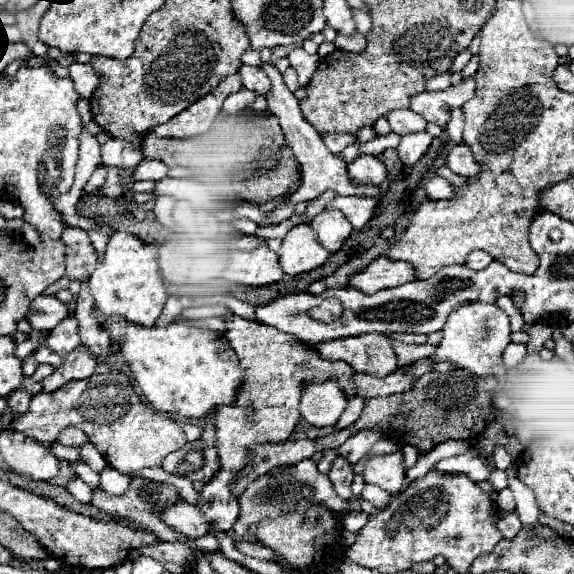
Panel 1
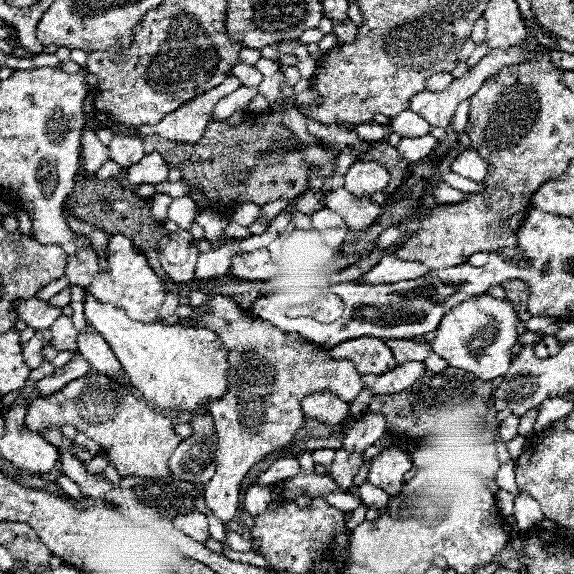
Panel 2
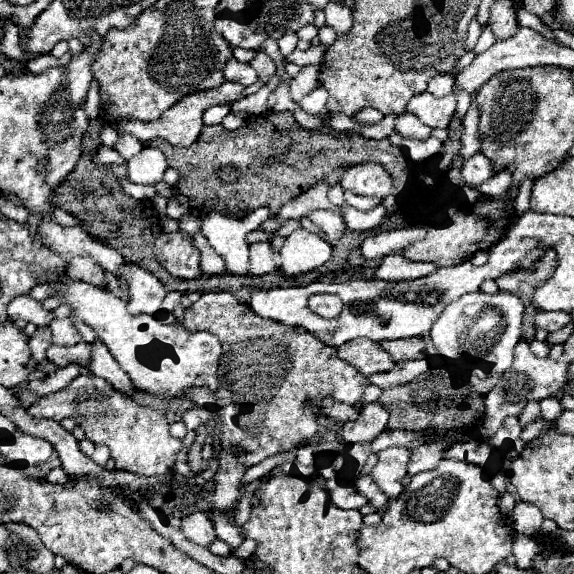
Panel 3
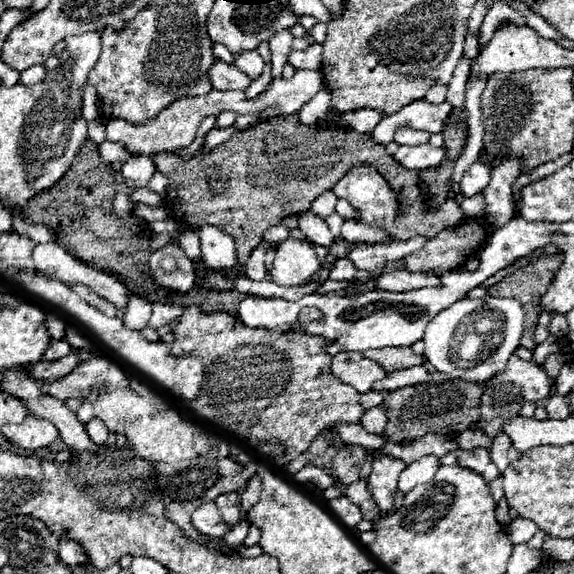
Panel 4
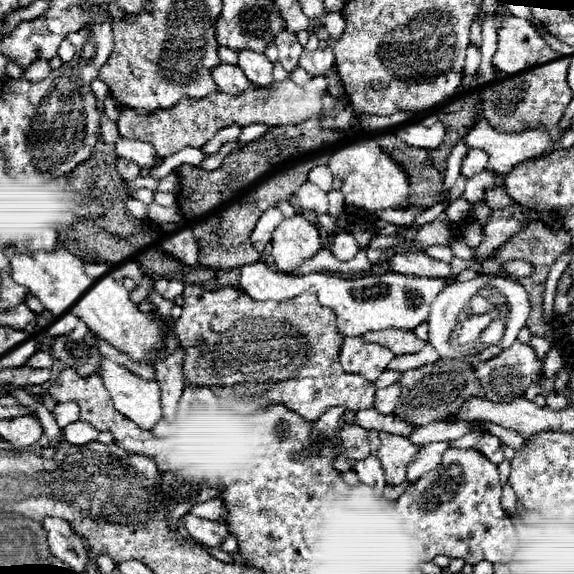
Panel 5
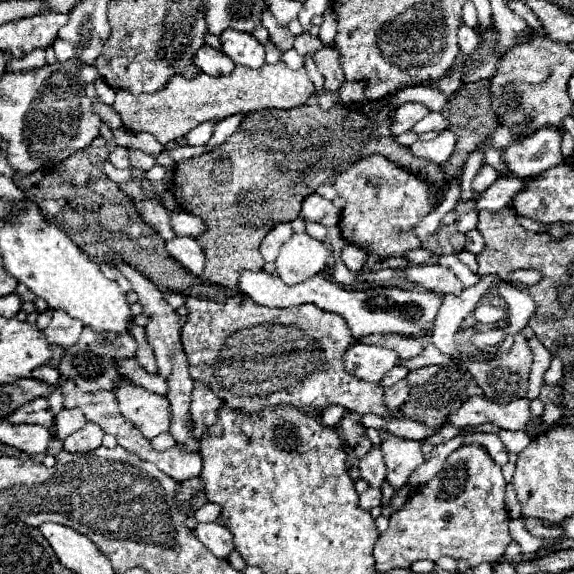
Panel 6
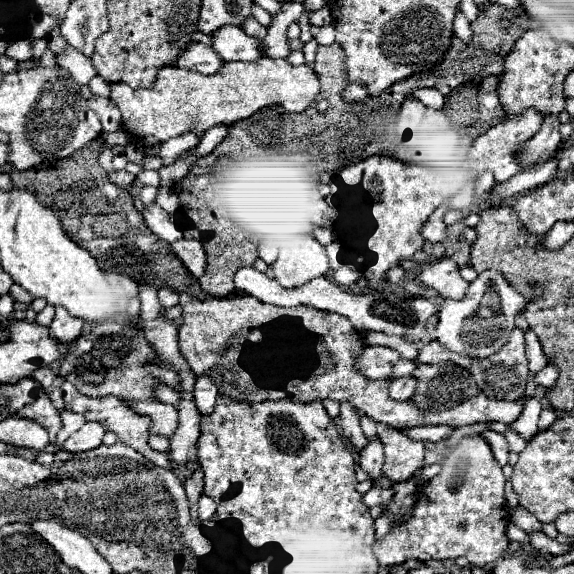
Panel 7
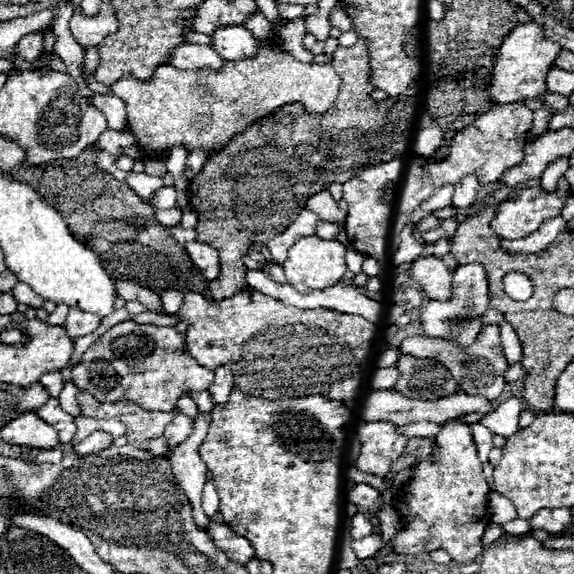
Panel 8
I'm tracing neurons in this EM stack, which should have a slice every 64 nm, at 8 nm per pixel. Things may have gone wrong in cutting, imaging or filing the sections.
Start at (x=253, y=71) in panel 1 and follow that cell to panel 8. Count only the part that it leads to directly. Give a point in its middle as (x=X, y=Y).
(x=190, y=57)

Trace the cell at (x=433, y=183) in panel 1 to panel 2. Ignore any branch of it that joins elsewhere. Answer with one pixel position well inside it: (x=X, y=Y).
(x=443, y=194)

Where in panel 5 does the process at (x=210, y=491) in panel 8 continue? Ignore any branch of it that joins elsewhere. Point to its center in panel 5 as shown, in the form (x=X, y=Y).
(x=215, y=511)

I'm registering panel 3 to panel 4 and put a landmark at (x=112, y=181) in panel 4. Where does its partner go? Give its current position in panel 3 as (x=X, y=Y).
(x=120, y=169)

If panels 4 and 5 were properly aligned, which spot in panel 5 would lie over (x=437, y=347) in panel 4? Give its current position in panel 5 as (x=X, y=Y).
(x=441, y=332)

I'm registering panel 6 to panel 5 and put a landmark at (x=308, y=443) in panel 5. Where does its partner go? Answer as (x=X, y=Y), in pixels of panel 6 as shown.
(x=310, y=448)

